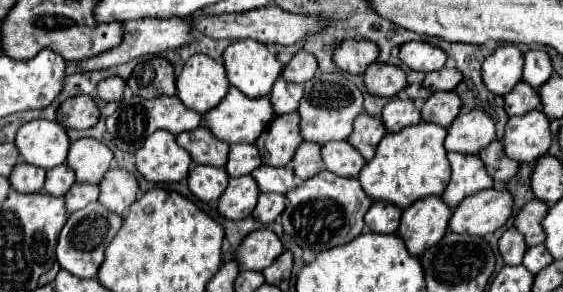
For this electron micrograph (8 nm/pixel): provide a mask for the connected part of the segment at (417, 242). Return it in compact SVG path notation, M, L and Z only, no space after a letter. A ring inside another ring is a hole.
M423 197L403 211L397 235L413 257L421 257L447 231L451 209L439 197Z

